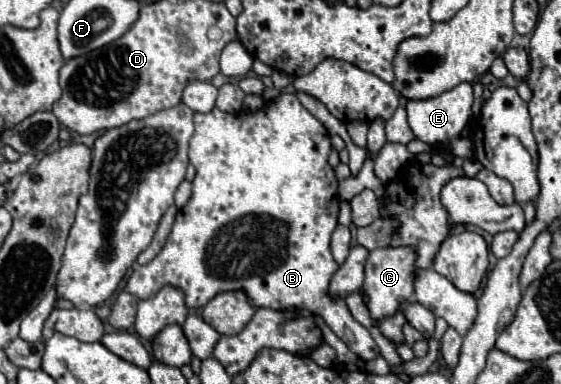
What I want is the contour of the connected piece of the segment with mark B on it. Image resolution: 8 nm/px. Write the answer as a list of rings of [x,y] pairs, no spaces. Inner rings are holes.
[[[289,92],[279,94],[275,100],[251,114],[227,114],[217,108],[207,114],[197,112],[195,134],[189,144],[189,162],[197,170],[191,182],[193,194],[177,212],[173,230],[161,252],[149,264],[133,270],[125,290],[139,300],[147,300],[169,284],[183,290],[187,308],[203,308],[219,292],[243,290],[249,304],[255,308],[305,308],[320,315],[351,352],[365,362],[375,360],[379,356],[379,348],[369,330],[349,316],[343,299],[329,294],[331,276],[339,268],[329,250],[329,240],[339,214],[337,178],[327,162],[329,152],[331,140],[325,126],[301,106],[295,94]]]

